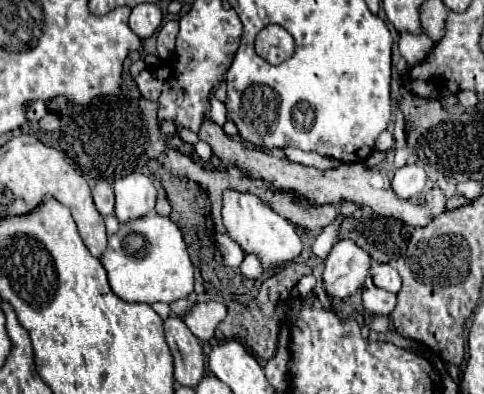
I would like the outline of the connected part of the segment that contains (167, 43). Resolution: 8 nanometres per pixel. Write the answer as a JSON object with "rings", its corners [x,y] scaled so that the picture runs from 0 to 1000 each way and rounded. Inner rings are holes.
{"rings":[[[353,51],[324,86],[324,132],[329,132],[329,147],[341,152],[341,157],[362,132],[362,91],[366,91],[366,76],[370,76],[370,61],[362,51]]]}

